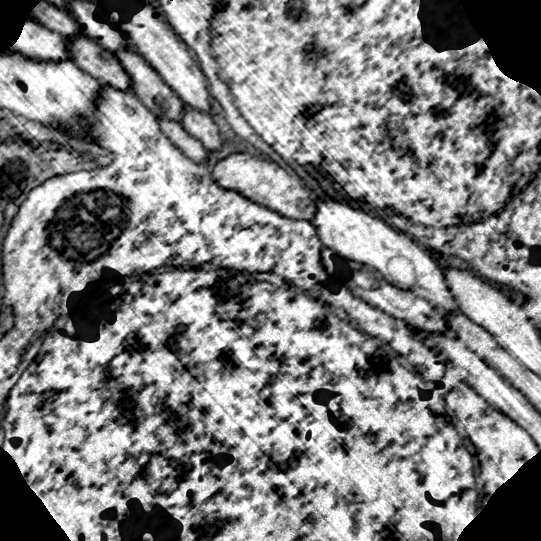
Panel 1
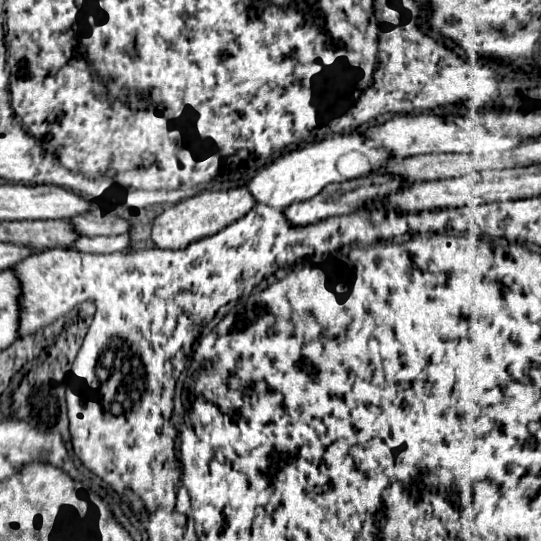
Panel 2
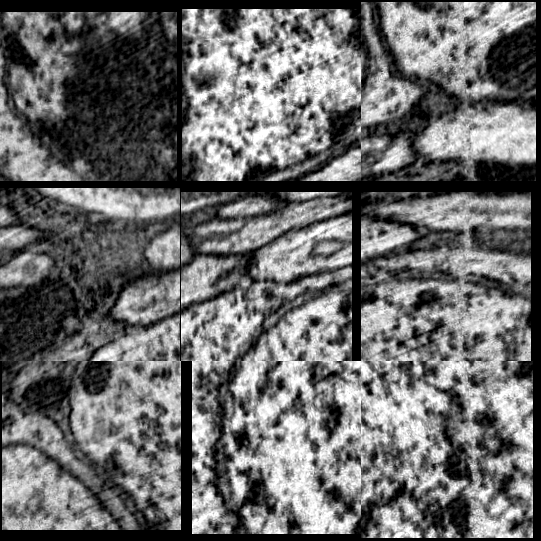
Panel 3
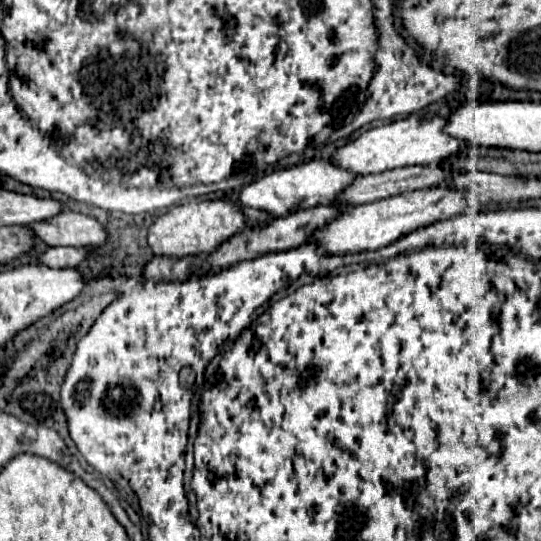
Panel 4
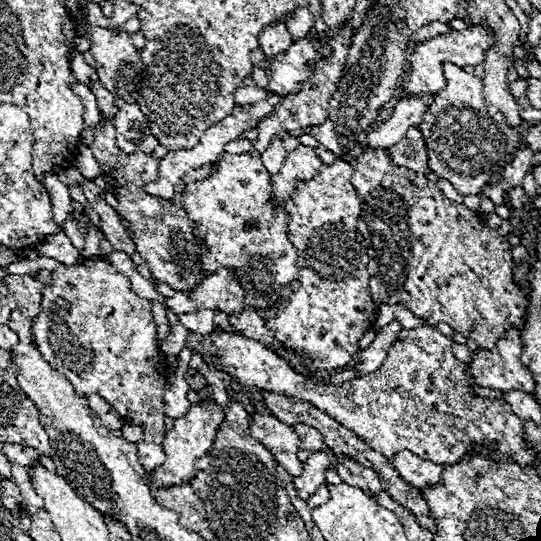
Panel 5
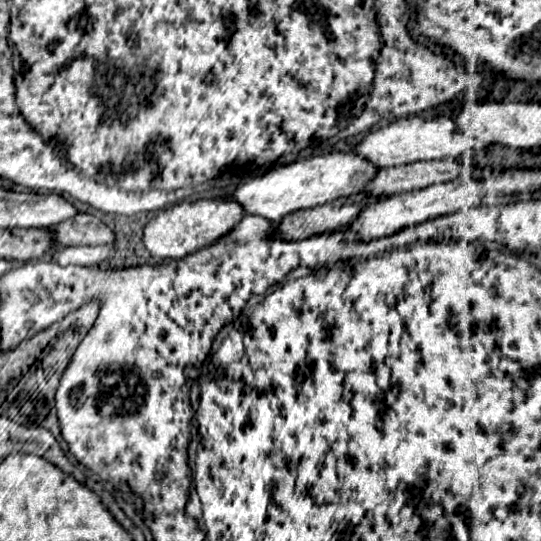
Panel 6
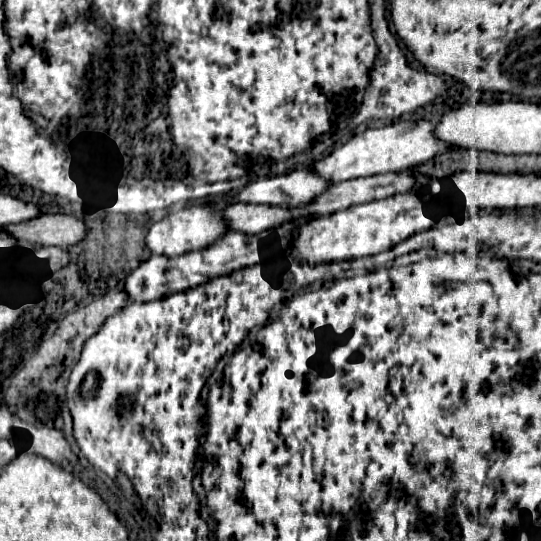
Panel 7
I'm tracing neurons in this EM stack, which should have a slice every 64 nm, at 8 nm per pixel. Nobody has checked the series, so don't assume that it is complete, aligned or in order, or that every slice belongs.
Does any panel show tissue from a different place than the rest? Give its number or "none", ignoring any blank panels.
5

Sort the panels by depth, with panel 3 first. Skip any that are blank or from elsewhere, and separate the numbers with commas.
3, 7, 4, 6, 2, 1

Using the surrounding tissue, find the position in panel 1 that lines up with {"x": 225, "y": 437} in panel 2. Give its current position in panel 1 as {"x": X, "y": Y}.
{"x": 111, "y": 353}

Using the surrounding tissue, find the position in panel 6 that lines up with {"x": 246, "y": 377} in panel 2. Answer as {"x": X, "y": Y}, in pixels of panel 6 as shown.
{"x": 253, "y": 380}

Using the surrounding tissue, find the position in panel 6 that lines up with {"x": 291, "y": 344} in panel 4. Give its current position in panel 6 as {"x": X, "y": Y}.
{"x": 287, "y": 343}

